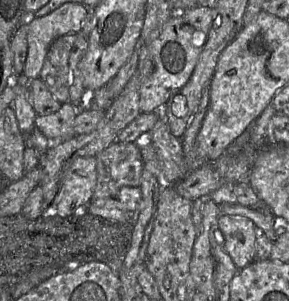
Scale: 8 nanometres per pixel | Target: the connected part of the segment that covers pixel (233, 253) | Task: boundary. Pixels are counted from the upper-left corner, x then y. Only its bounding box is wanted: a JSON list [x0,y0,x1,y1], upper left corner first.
[218,215,258,270]

